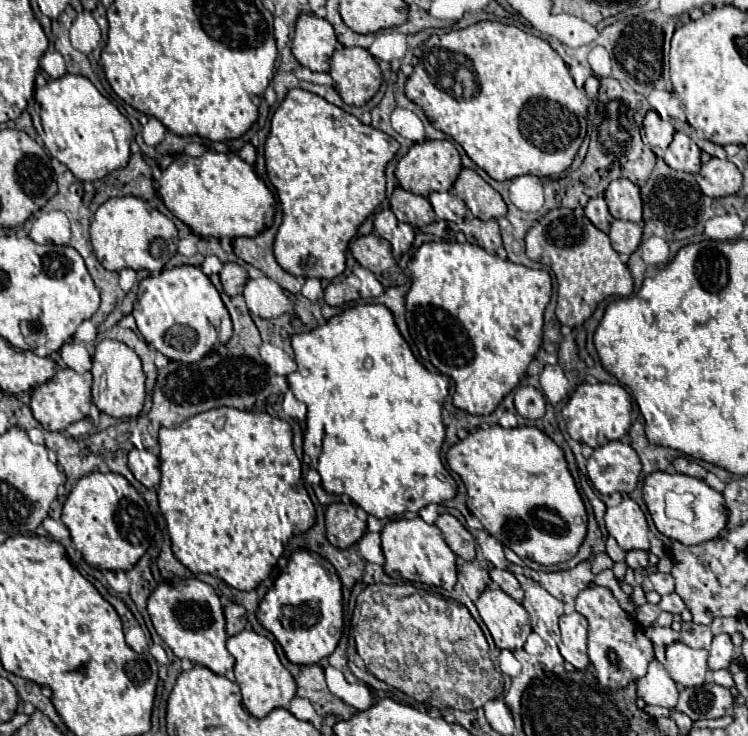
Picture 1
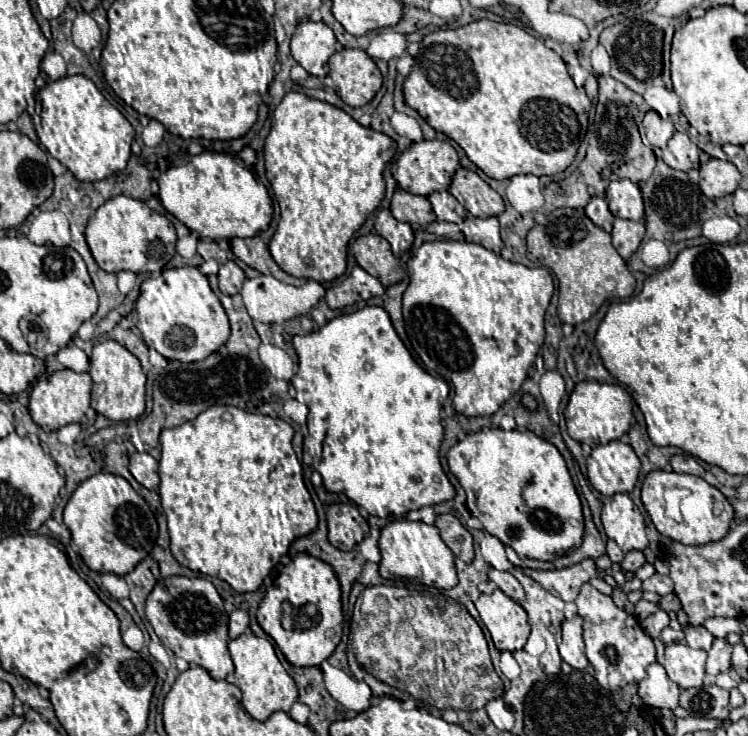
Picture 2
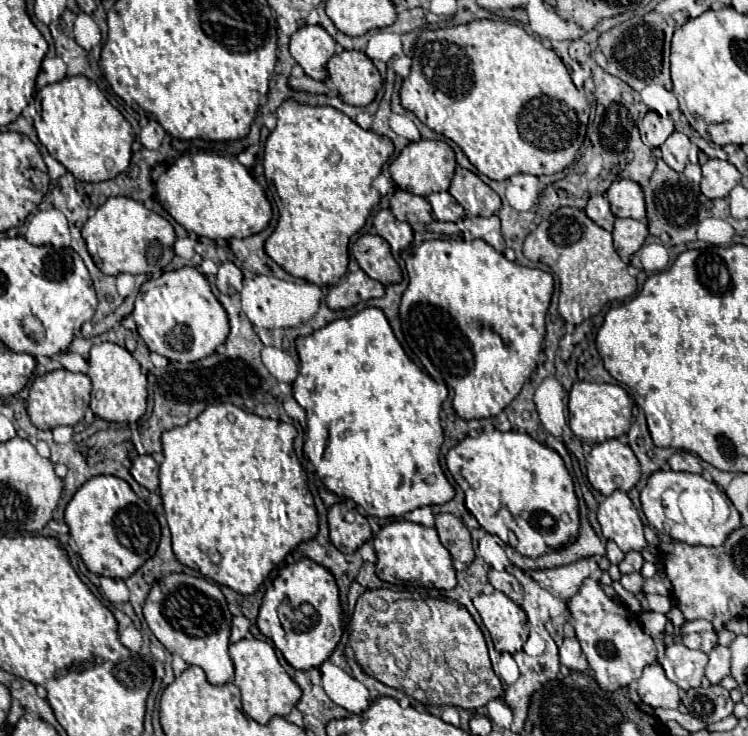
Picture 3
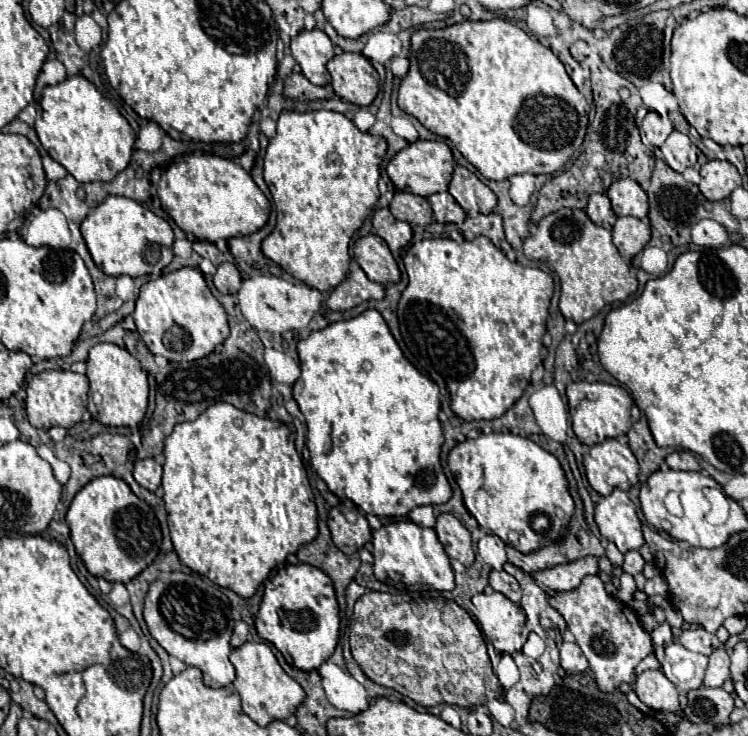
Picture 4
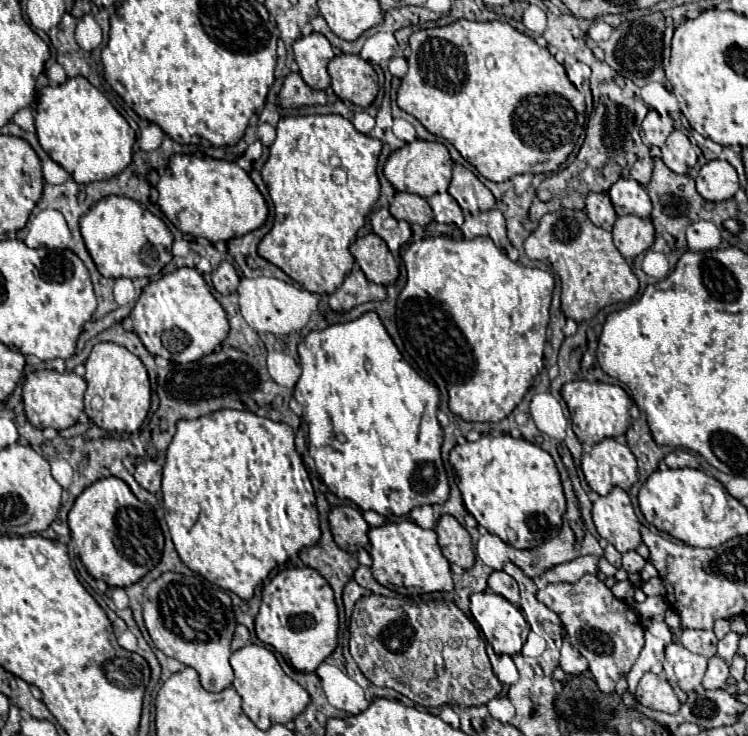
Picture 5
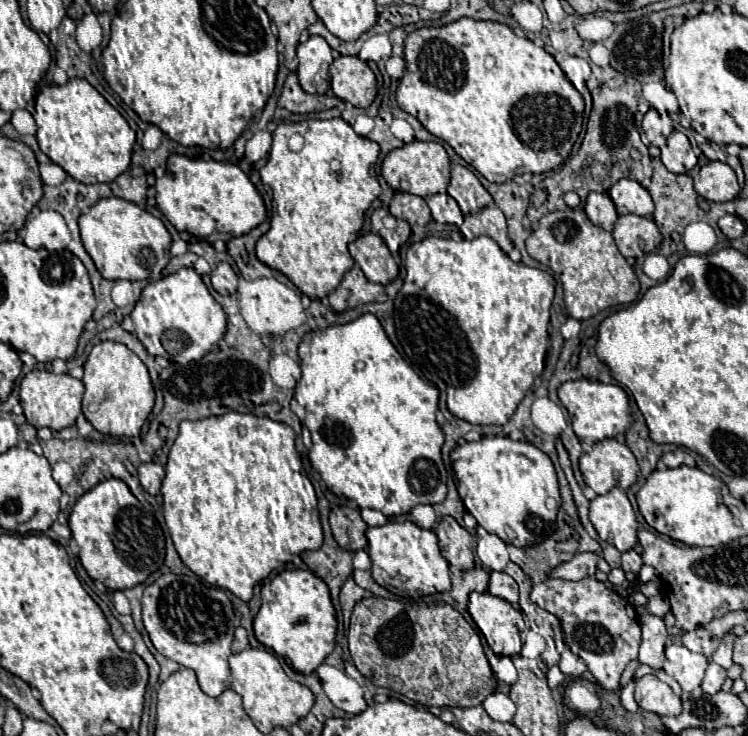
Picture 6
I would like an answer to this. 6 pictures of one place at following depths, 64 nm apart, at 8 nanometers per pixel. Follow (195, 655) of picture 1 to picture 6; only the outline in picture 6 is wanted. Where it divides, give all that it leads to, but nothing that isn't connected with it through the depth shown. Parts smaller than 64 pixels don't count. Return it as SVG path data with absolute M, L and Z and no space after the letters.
M162 574L148 588L142 598L142 620L154 648L180 666L192 668L198 676L200 688L208 696L220 696L230 688L228 656L234 638L234 610L224 590L214 588L198 576Z

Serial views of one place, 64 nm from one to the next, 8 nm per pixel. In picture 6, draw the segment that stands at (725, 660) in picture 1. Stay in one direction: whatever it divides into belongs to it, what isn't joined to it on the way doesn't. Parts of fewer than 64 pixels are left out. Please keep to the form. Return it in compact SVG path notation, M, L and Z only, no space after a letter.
M710 662L708 670L706 670L706 676L702 680L702 690L706 694L716 694L722 688L724 680L726 680L726 670L722 666L718 666L716 662Z

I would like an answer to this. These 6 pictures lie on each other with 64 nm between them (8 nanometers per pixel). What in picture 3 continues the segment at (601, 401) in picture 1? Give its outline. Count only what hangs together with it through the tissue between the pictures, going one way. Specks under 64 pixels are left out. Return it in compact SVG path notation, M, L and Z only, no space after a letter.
M576 382L570 390L568 400L568 426L572 434L590 446L600 444L610 438L618 438L620 434L626 434L630 428L632 418L632 398L628 392L618 384L596 384L596 382Z

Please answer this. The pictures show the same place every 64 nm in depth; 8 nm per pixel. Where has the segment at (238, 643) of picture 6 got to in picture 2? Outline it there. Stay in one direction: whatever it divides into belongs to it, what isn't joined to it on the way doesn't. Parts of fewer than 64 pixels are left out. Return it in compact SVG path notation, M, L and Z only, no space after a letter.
M234 610L230 612L230 620L228 620L228 632L230 638L238 638L240 634L244 634L248 630L248 614L244 610Z

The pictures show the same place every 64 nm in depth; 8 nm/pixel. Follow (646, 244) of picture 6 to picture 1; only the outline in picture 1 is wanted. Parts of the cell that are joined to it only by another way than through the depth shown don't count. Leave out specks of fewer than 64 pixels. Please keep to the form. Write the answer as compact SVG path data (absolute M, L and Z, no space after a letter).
M614 220L612 228L608 232L612 240L612 248L622 256L628 258L640 244L642 240L642 226L634 222L624 222L624 220Z

